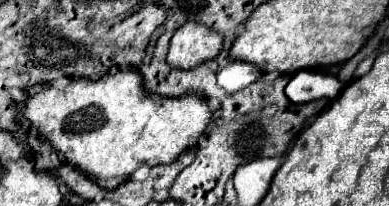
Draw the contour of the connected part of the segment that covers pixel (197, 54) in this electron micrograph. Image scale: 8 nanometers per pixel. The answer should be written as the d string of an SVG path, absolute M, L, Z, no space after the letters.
M187 22L171 38L167 62L173 68L191 70L195 66L201 66L203 62L215 60L221 50L223 50L223 34L203 24Z

